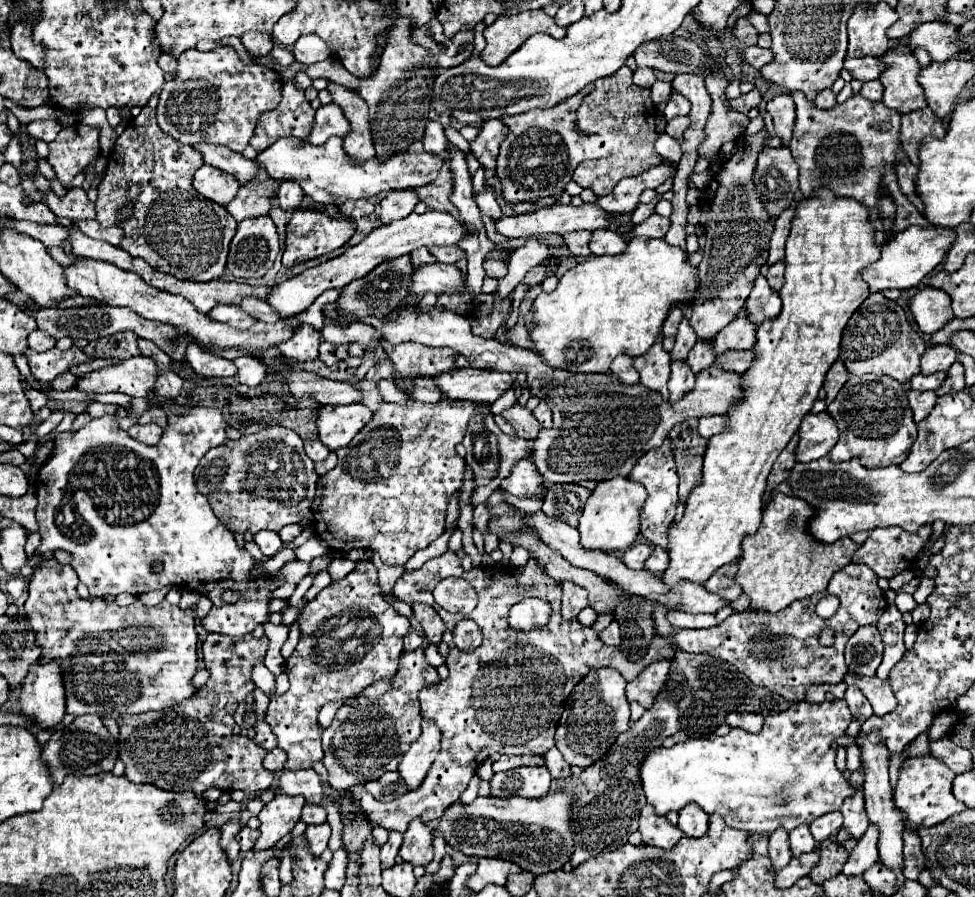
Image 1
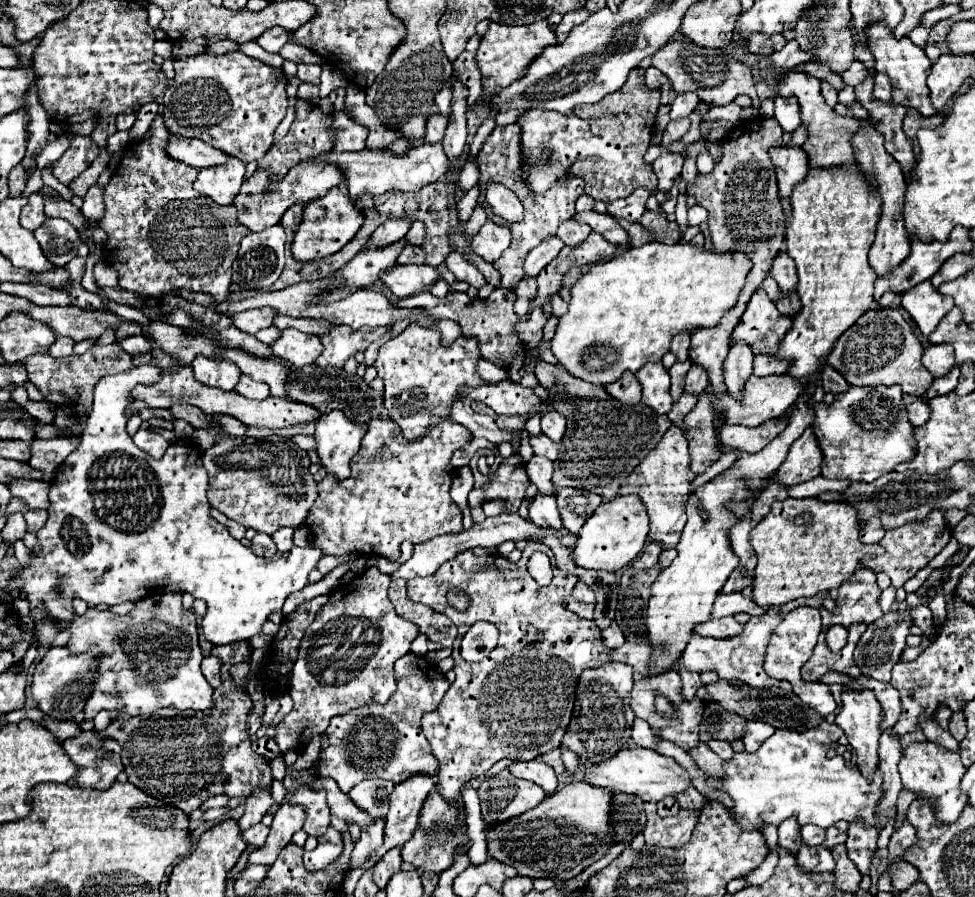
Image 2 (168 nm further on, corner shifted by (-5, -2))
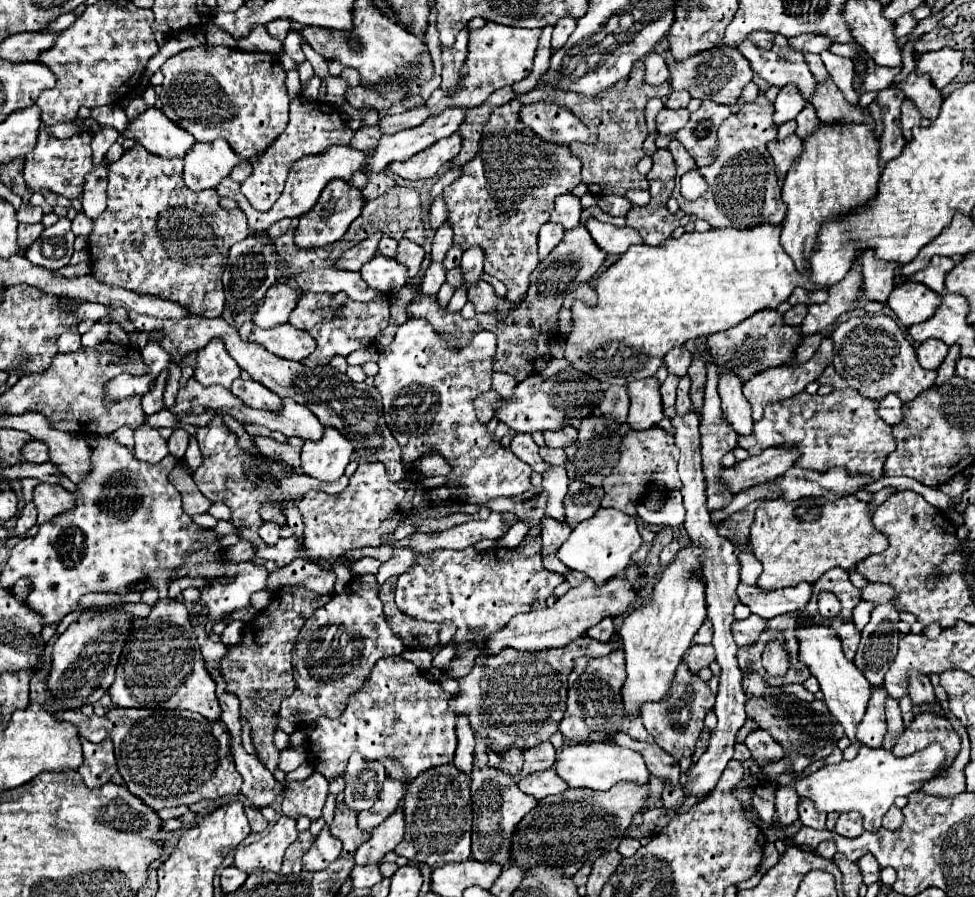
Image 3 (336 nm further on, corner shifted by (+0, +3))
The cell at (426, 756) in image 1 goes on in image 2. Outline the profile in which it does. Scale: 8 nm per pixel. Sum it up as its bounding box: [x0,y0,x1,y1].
[364,774,436,868]

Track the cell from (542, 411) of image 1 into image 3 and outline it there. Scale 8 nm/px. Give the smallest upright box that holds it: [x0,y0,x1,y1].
[543,425,577,447]

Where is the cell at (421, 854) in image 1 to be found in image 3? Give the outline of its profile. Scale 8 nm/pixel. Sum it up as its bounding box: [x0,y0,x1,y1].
[395,763,471,867]

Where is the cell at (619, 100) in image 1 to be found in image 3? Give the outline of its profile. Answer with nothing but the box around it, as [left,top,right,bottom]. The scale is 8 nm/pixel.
[519,61,671,197]

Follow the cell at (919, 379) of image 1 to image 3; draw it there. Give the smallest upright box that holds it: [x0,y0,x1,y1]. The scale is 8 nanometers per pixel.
[935,345,959,385]

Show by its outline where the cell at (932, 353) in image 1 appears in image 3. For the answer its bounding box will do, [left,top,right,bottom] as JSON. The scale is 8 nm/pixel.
[917,339,949,369]

